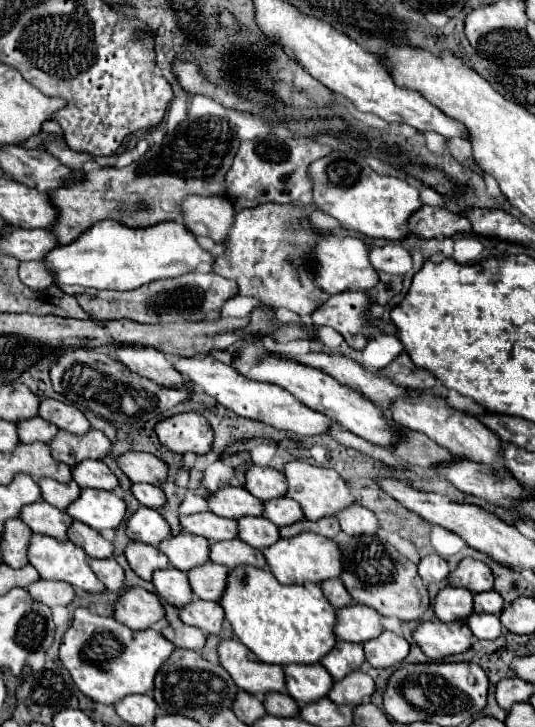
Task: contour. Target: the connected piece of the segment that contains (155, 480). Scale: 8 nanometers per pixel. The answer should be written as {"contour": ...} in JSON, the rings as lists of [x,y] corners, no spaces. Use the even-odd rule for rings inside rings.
{"contour":[[[125,453],[119,457],[119,465],[133,483],[161,485],[169,475],[169,465],[151,453]]]}

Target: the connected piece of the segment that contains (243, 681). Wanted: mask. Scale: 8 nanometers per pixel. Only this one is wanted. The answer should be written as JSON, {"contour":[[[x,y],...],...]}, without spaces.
{"contour":[[[227,639],[219,645],[221,665],[229,671],[235,685],[251,695],[285,693],[285,669],[281,665],[261,663],[253,651],[249,651],[241,641]]]}

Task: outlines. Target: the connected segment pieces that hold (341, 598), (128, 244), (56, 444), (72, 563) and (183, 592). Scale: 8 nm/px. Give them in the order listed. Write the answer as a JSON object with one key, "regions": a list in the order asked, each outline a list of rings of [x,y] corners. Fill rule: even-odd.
{"regions":[[[[329,579],[329,583],[321,583],[321,589],[335,609],[343,609],[355,603],[349,591],[345,589],[345,585],[341,583],[341,579]]],[[[101,221],[83,231],[73,243],[57,245],[41,259],[53,275],[55,285],[81,285],[93,289],[129,291],[155,279],[179,277],[199,263],[213,263],[213,255],[201,249],[195,235],[177,221],[163,221],[151,227],[121,227],[121,223]]],[[[91,429],[89,435],[69,435],[67,431],[59,431],[49,447],[51,455],[69,467],[75,467],[85,459],[101,461],[111,453],[111,441],[95,429]]],[[[33,535],[29,545],[29,561],[41,579],[65,581],[89,593],[105,593],[107,587],[89,567],[89,557],[71,541],[59,543],[49,535]]],[[[175,567],[155,571],[153,585],[155,585],[159,597],[163,597],[167,603],[171,603],[175,607],[185,607],[187,603],[191,603],[195,599],[193,591],[189,587],[187,573],[179,571]]]]}

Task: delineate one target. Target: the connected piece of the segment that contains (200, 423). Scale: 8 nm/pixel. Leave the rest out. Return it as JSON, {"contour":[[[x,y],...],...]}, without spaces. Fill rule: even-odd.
{"contour":[[[179,413],[167,417],[155,427],[159,441],[173,453],[205,455],[213,447],[213,429],[199,413]]]}

